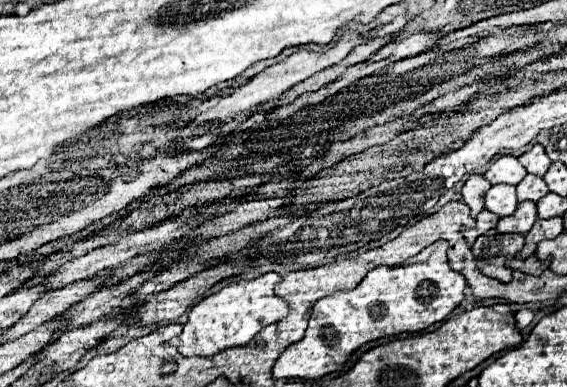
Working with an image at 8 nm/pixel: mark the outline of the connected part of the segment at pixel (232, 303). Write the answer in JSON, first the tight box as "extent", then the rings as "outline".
{"extent":[179,273,289,357],"outline":[[[265,273],[251,281],[229,283],[213,295],[207,295],[189,311],[189,319],[183,325],[183,333],[179,335],[179,353],[185,357],[213,357],[215,353],[247,345],[263,327],[281,321],[289,313],[289,305],[273,293],[275,283],[281,281],[277,273]]]}

